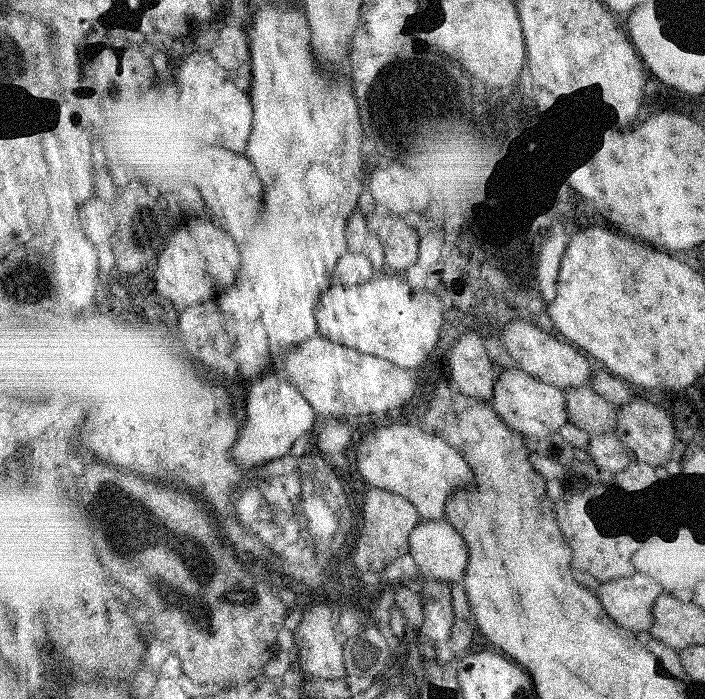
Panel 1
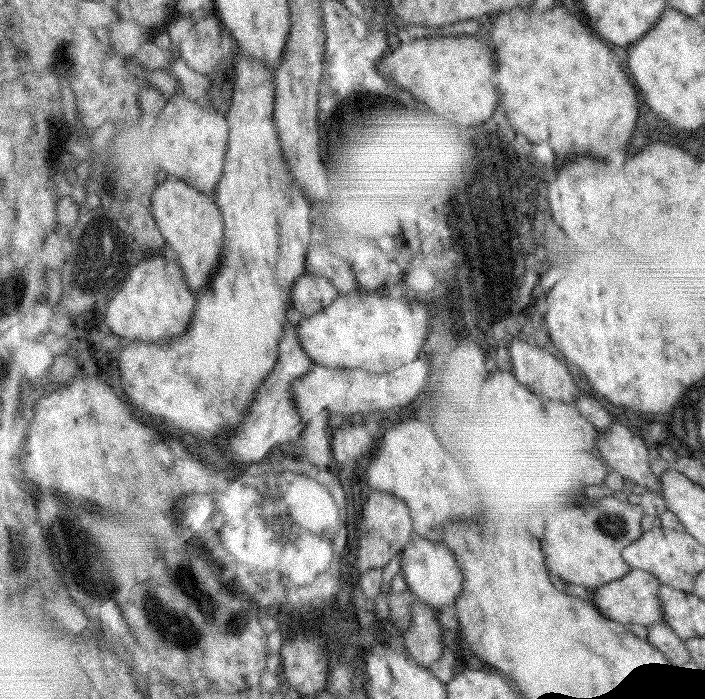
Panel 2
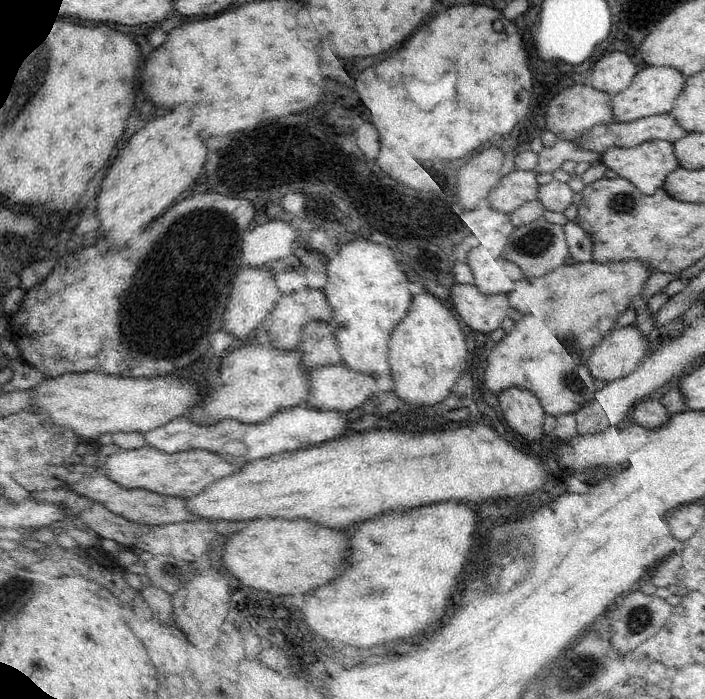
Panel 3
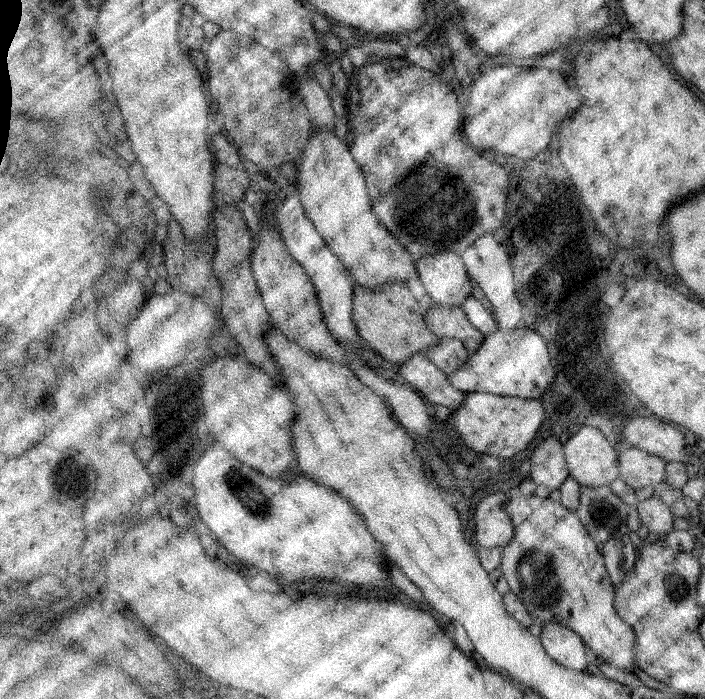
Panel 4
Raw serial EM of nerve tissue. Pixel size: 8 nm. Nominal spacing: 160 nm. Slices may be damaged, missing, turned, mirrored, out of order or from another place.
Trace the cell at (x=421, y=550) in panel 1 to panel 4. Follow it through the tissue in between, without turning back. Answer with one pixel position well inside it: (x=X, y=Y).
(x=562, y=644)

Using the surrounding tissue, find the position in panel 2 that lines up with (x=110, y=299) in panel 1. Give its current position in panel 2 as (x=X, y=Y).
(x=67, y=320)

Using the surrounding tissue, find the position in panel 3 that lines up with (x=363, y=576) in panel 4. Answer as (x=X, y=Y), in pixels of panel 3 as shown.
(x=508, y=539)

